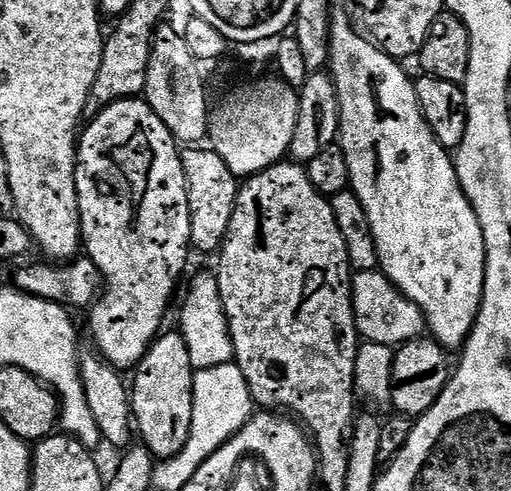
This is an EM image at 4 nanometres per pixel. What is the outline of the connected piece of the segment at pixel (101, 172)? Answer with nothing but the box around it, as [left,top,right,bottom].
[75,99,191,370]

